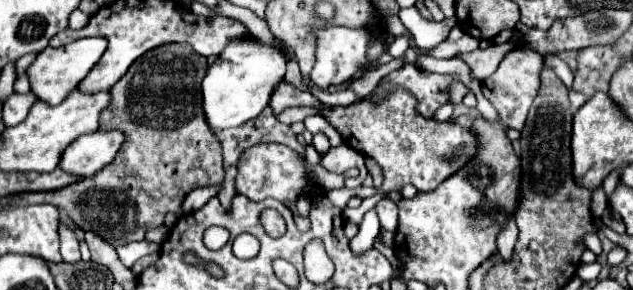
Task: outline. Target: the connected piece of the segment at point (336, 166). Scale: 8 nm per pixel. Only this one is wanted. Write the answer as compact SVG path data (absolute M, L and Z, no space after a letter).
M340 144L338 148L330 148L330 152L322 156L322 162L320 164L328 172L336 172L336 174L344 174L350 168L358 168L360 170L358 178L348 178L344 182L346 188L360 186L364 182L364 178L368 176L368 170L366 170L366 164L364 164L364 156L362 154L356 154L356 150L352 150L346 144Z

